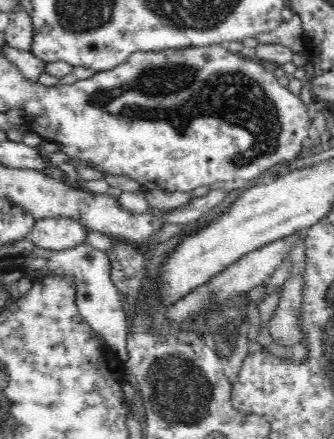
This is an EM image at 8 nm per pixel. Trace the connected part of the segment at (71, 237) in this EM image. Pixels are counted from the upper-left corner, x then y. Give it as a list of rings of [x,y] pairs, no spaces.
[[[69,217],[37,219],[28,235],[32,243],[42,249],[62,251],[86,242],[87,229]]]

